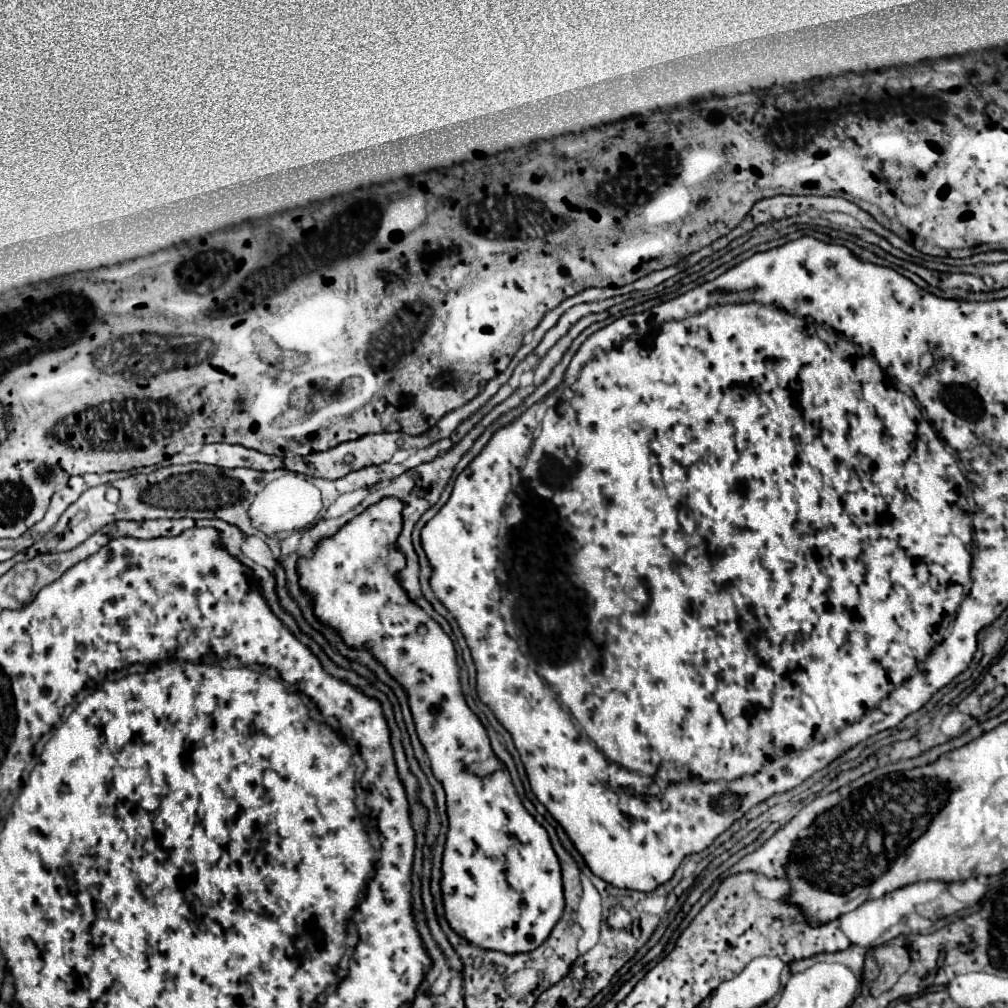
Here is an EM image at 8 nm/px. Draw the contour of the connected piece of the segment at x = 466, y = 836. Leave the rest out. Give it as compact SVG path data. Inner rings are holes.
M383 498L351 522L347 522L337 534L319 542L311 558L301 558L297 562L297 570L301 576L299 582L315 598L317 618L337 628L341 638L349 646L369 648L409 694L409 706L415 718L419 740L429 754L435 778L443 784L447 792L449 832L443 852L441 890L449 926L453 926L453 930L457 930L457 934L461 934L467 942L485 950L499 950L507 954L531 952L547 940L553 926L563 914L565 898L561 864L551 846L547 830L537 824L535 818L521 804L509 772L475 772L475 768L483 760L493 756L493 750L487 730L463 698L453 642L441 630L441 626L429 618L425 610L413 606L413 602L405 598L405 592L401 590L401 584L395 576L397 570L405 566L405 556L393 546L401 532L401 510L401 500Z

